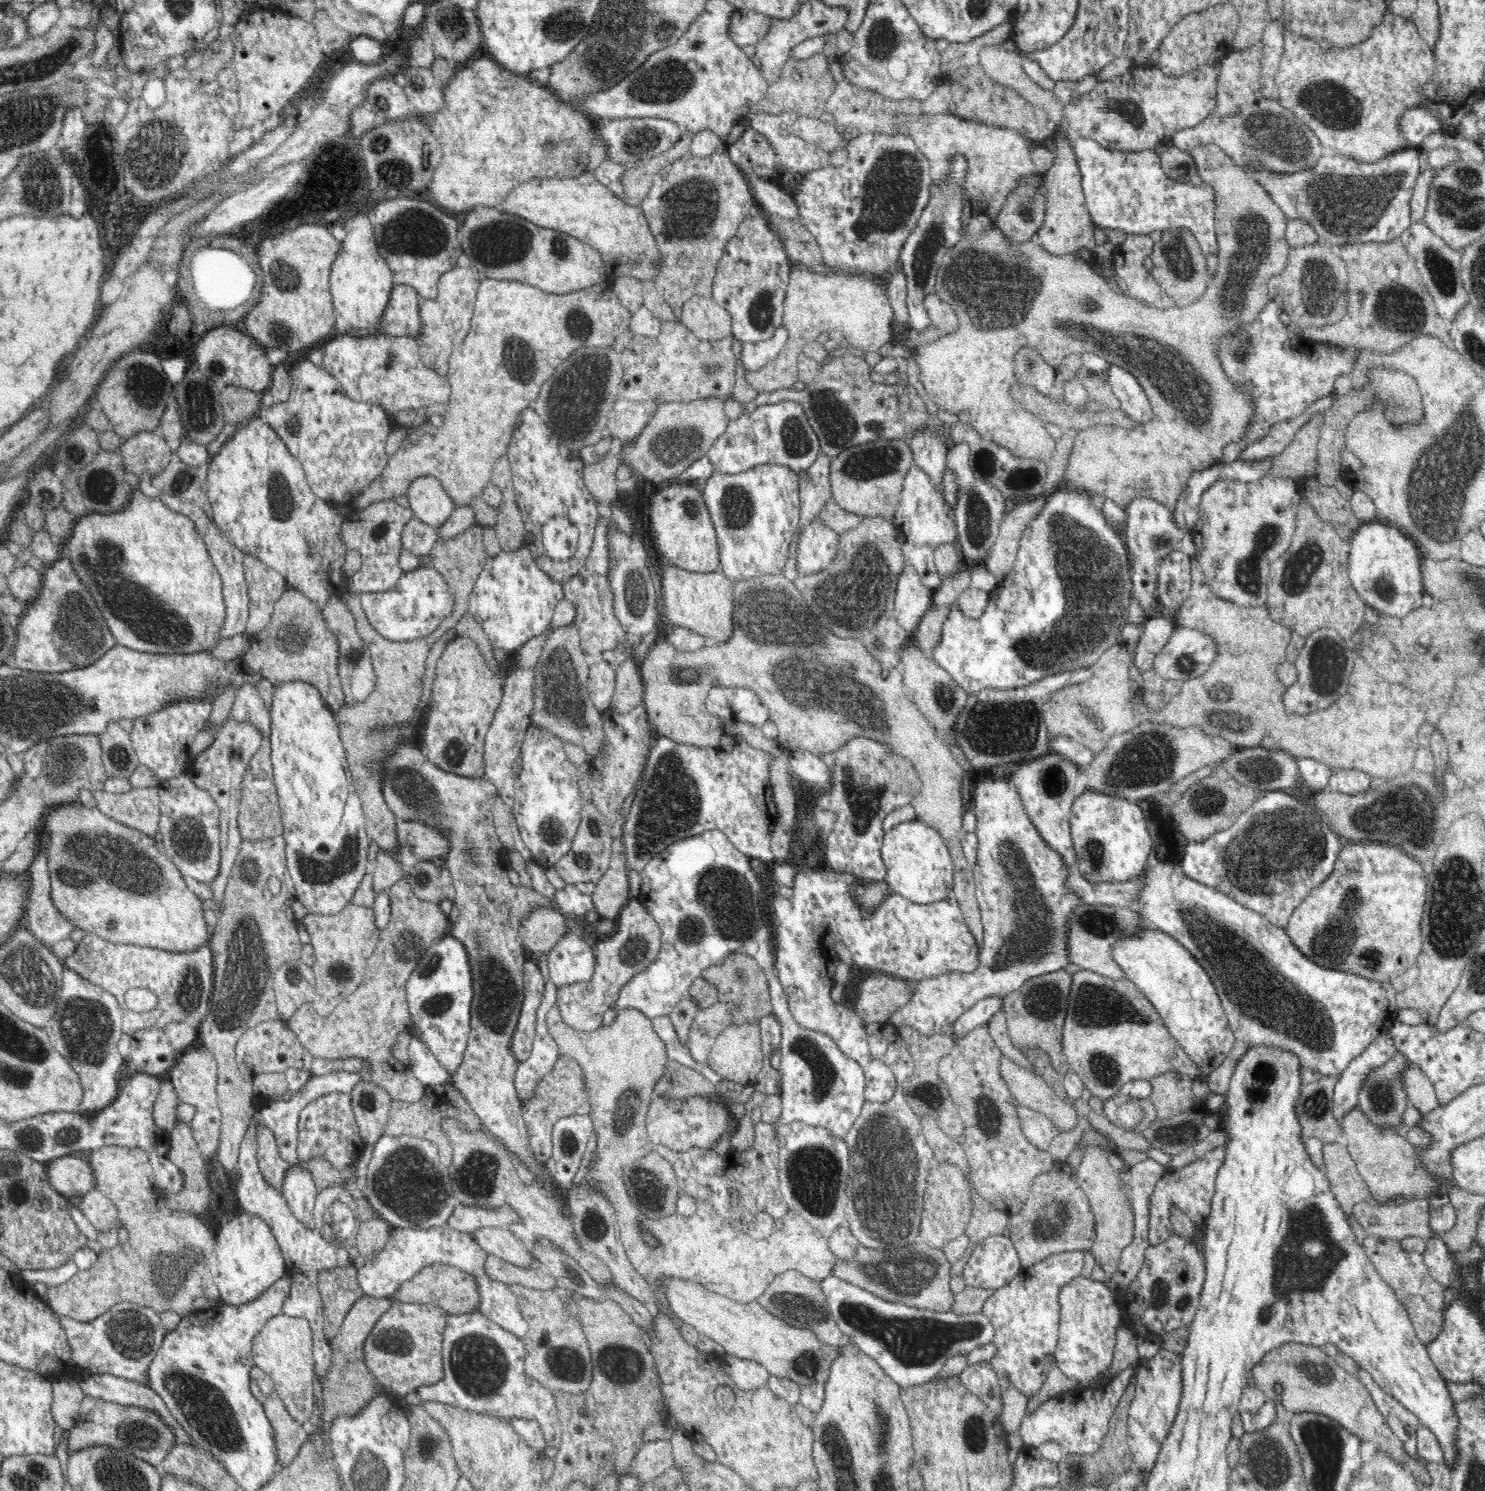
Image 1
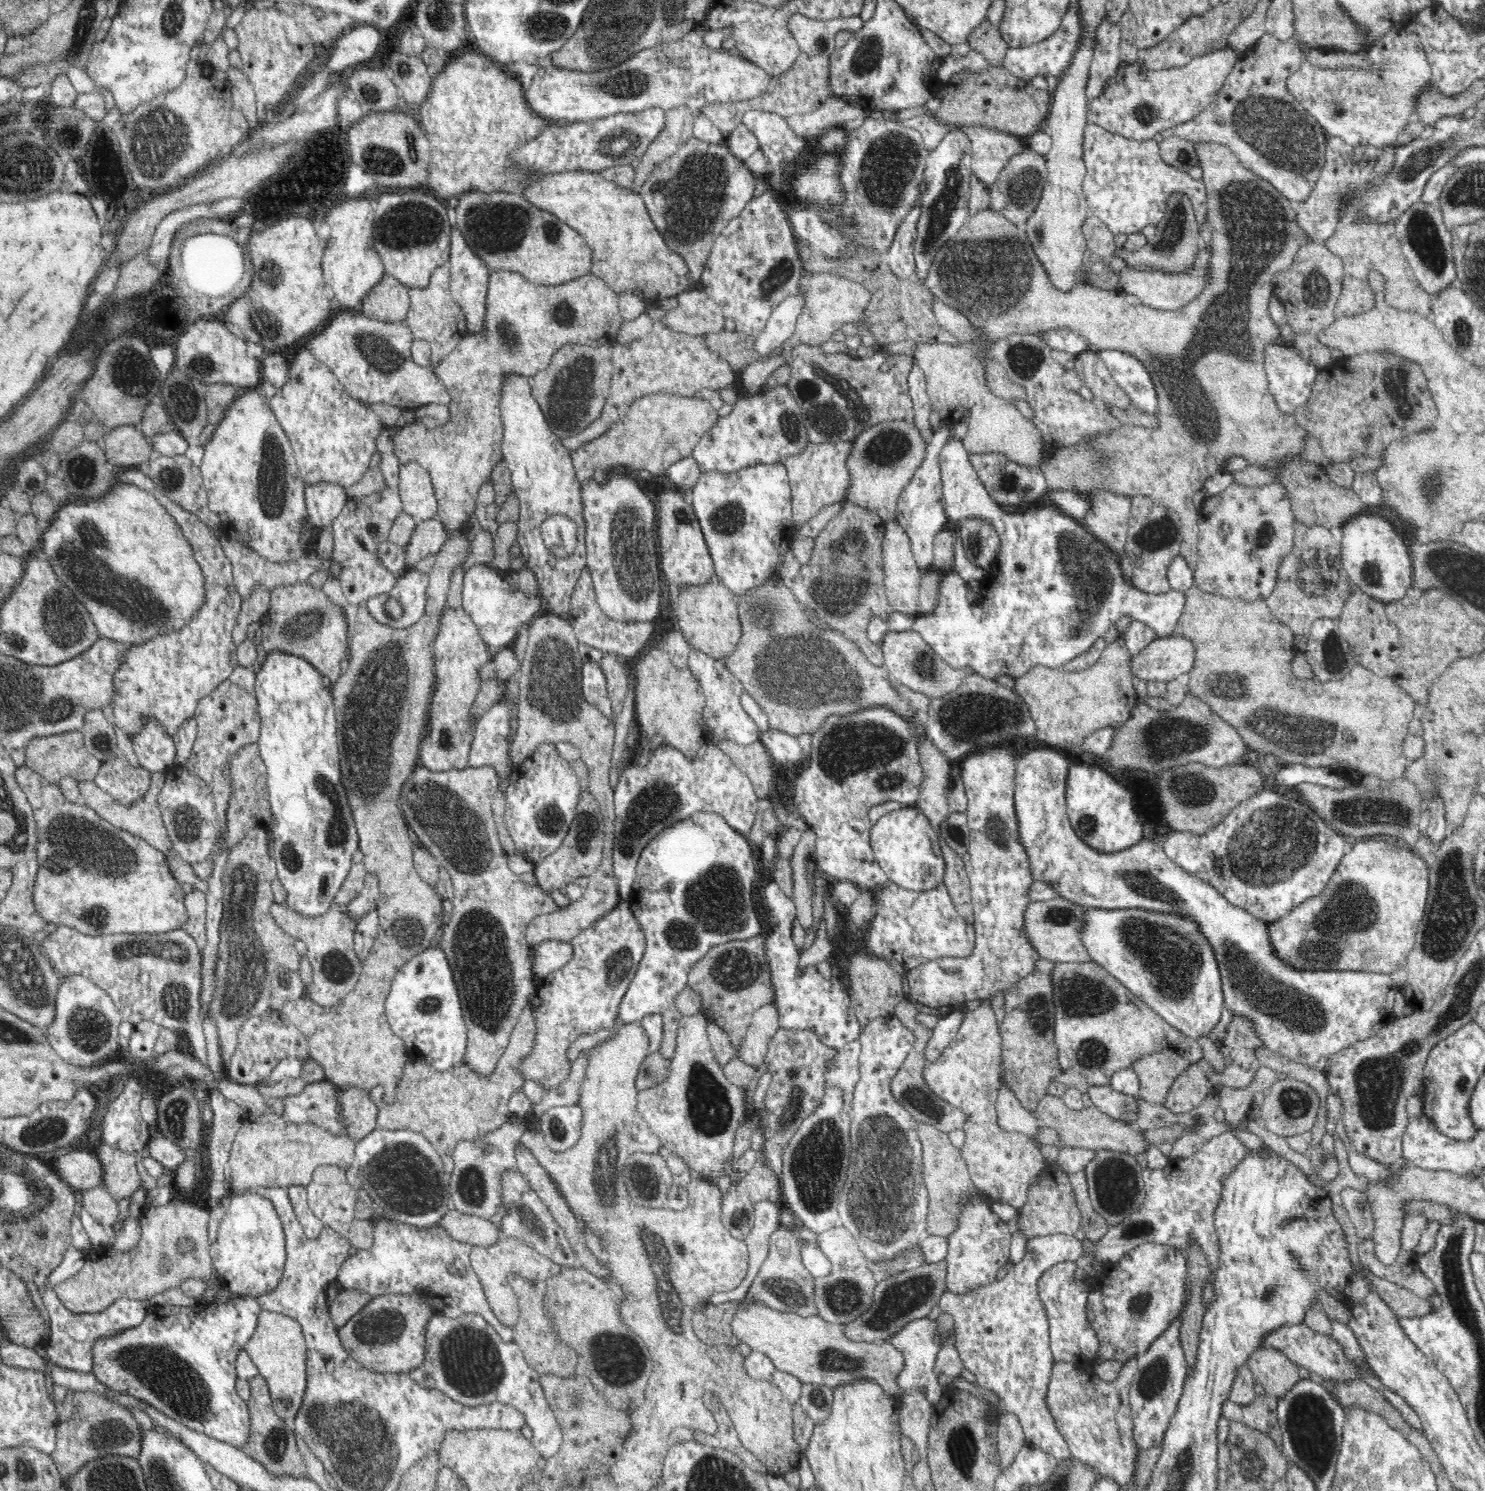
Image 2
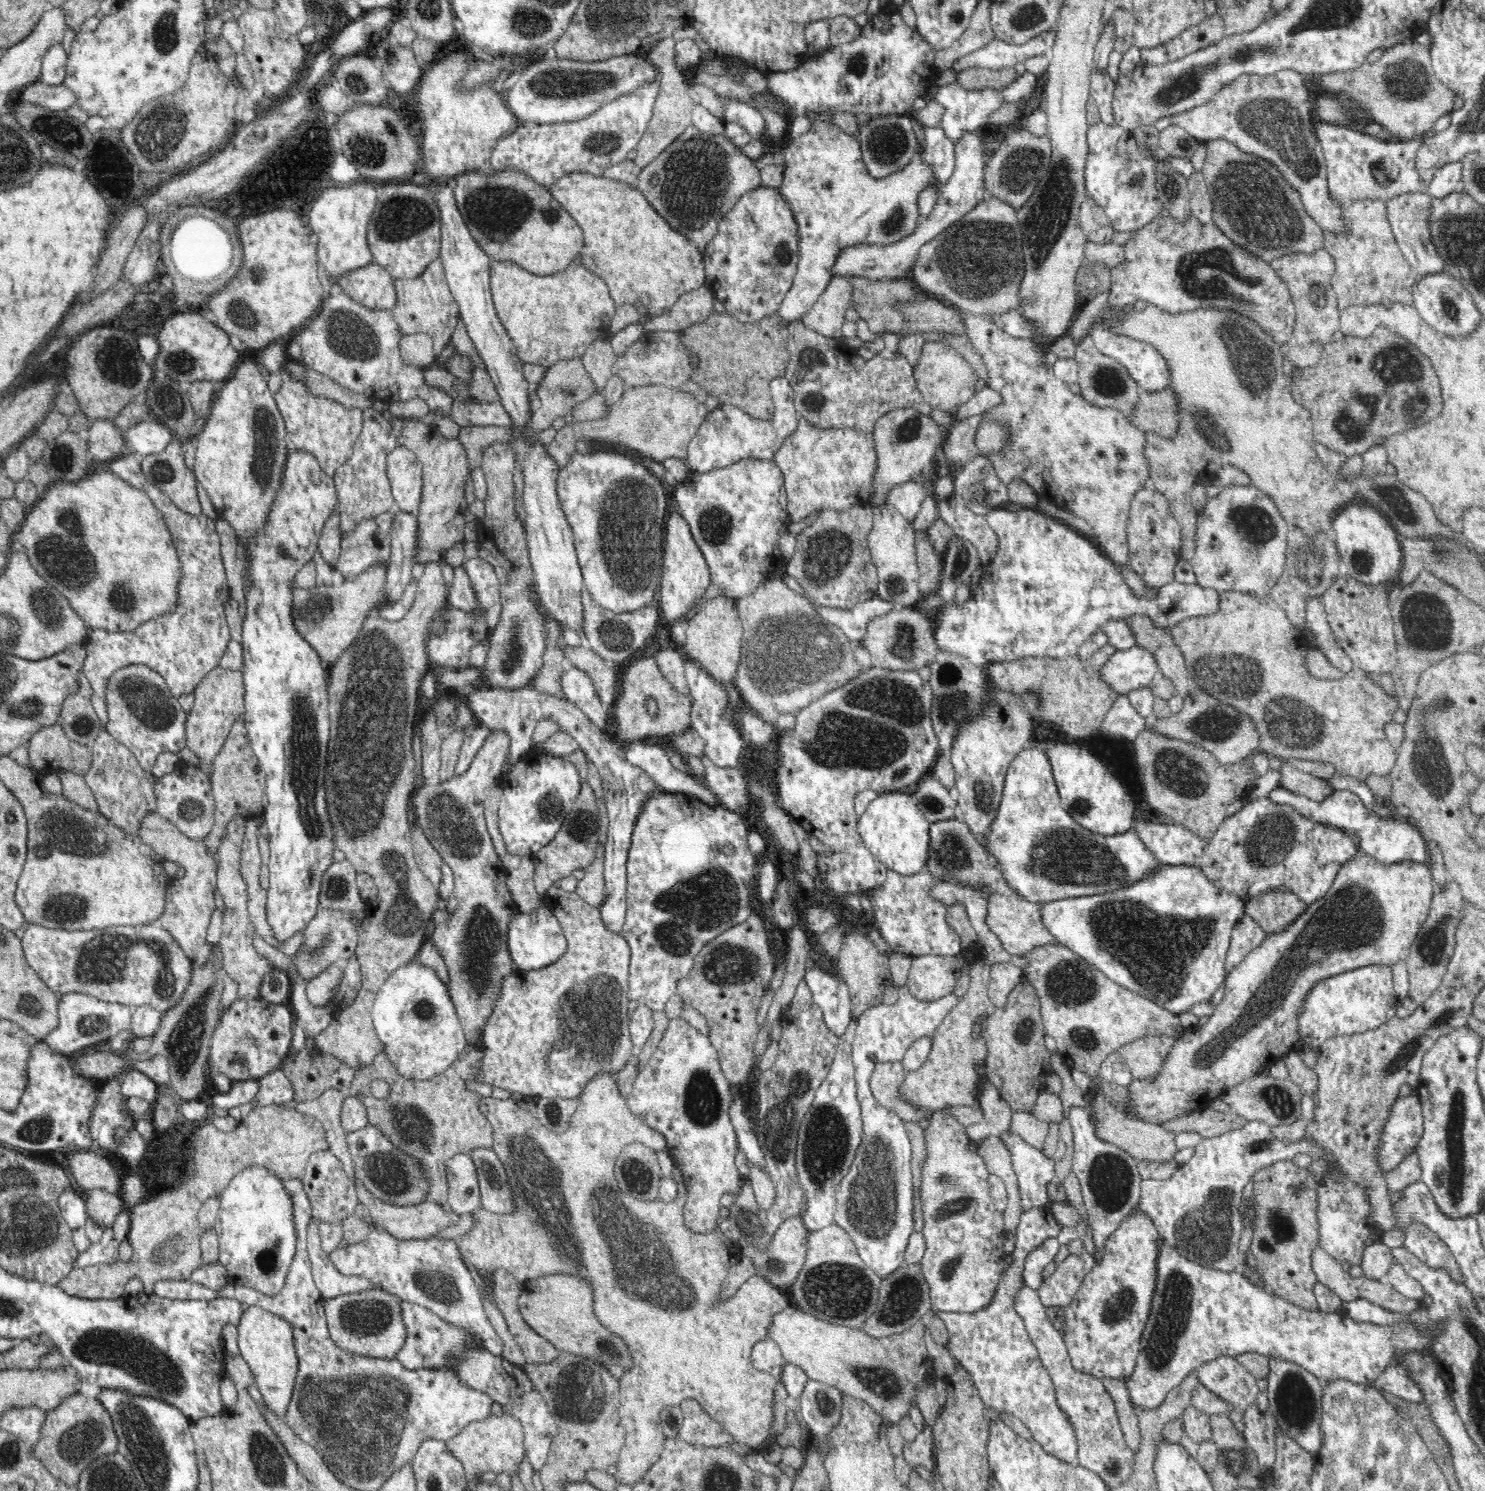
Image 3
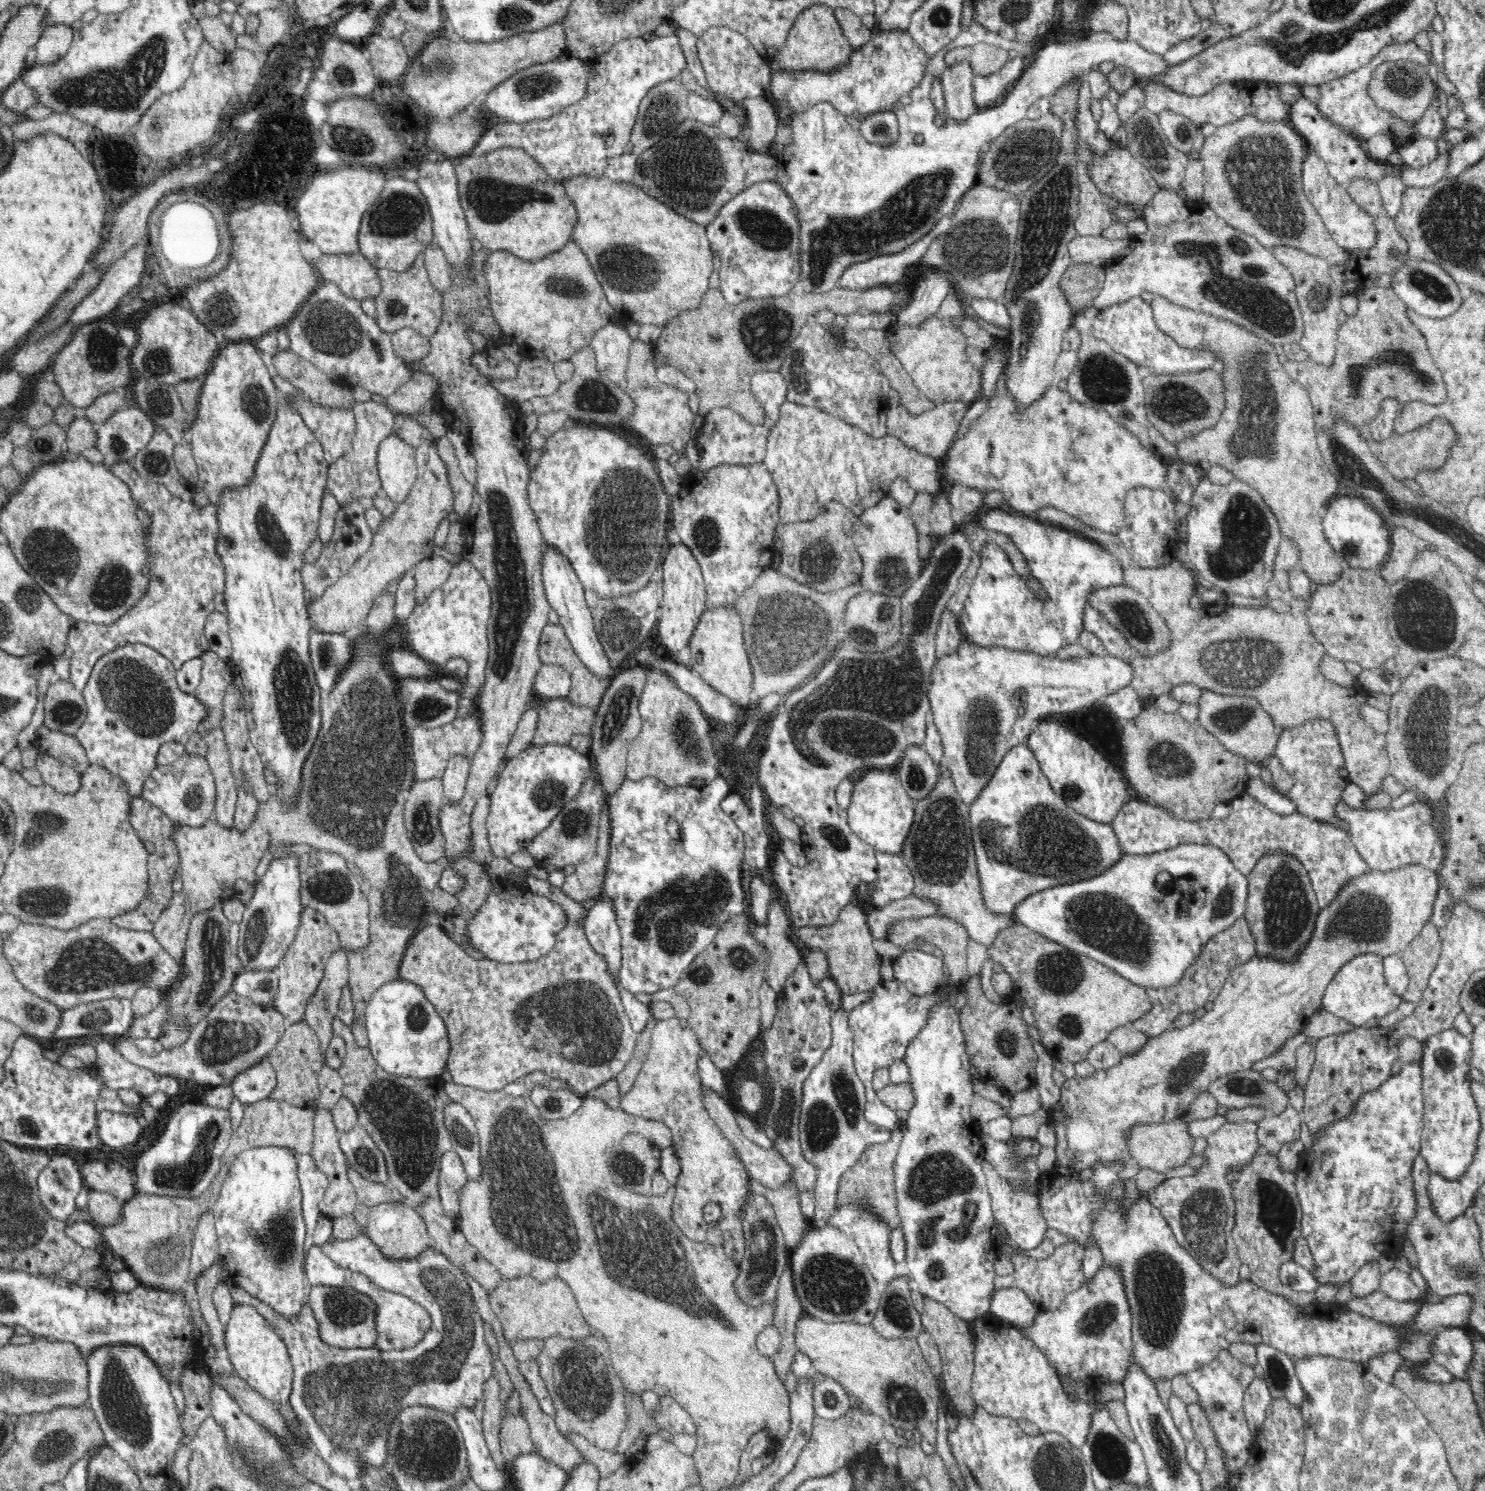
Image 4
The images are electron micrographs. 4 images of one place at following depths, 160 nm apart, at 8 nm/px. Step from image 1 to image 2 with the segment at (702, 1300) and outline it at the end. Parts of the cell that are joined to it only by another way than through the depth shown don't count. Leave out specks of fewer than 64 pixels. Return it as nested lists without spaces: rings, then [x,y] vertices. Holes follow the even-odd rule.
[[[760,1302],[738,1307],[731,1318],[730,1328],[739,1342],[748,1344],[751,1351],[764,1353],[776,1369],[795,1376],[802,1383],[836,1388],[856,1379],[874,1379],[896,1402],[899,1403],[904,1396],[896,1380],[904,1366],[904,1357],[889,1341],[849,1340],[845,1335],[845,1325],[826,1322],[816,1315],[780,1312]]]

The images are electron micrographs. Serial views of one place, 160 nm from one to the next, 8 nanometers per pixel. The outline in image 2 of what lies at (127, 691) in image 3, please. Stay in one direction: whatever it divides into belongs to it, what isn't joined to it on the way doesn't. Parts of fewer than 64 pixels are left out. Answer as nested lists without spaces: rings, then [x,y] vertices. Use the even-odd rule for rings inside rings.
[[[146,716],[141,730],[130,737],[140,765],[150,772],[165,773],[174,766],[176,747],[164,727],[155,719]]]

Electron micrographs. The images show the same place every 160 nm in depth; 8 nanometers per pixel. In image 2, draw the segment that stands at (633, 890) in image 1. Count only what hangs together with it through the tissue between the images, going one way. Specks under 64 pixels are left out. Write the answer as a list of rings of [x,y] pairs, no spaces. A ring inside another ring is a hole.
[[[619,901],[616,908],[610,909],[610,914],[599,918],[590,928],[586,928],[576,934],[571,940],[573,946],[572,958],[558,970],[551,972],[542,979],[542,984],[534,990],[529,999],[533,1009],[533,1020],[536,1023],[536,1038],[532,1040],[532,1050],[528,1056],[524,1056],[518,1064],[520,1075],[524,1082],[538,1081],[545,1086],[546,1092],[556,1088],[570,1076],[571,1064],[566,1062],[566,1051],[570,1048],[578,1036],[596,1032],[600,1028],[614,1030],[618,1022],[618,1005],[626,994],[628,985],[632,982],[638,964],[646,950],[646,935],[638,923],[638,919],[632,915],[629,901]]]

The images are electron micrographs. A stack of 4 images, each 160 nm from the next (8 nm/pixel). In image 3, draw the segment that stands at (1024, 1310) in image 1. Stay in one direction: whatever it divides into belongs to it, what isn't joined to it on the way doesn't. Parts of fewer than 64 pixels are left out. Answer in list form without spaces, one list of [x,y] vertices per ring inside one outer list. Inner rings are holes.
[[[1047,1205],[1022,1211],[1016,1231],[1014,1261],[1004,1267],[1004,1276],[992,1300],[971,1313],[937,1311],[936,1316],[944,1321],[948,1329],[948,1351],[969,1372],[986,1409],[994,1416],[1011,1414],[1019,1418],[1030,1429],[1033,1439],[1044,1452],[1067,1464],[1078,1464],[1075,1430],[1067,1414],[1060,1410],[1051,1376],[1041,1362],[1032,1337],[1026,1331],[1024,1319],[1014,1307],[1014,1298],[1025,1286],[1024,1262],[1029,1253],[1046,1240],[1057,1239],[1061,1230]]]

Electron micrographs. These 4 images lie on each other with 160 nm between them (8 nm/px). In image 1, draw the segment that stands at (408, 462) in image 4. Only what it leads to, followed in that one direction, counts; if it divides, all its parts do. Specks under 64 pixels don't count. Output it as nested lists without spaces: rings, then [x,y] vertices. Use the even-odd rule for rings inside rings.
[[[420,476],[412,480],[406,494],[413,516],[435,529],[442,526],[457,507],[440,480],[433,476]]]

